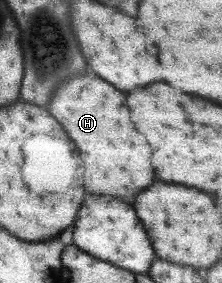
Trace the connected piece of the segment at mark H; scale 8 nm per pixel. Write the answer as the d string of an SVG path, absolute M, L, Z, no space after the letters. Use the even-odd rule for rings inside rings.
M80 74L66 80L50 100L48 112L80 150L80 160L84 162L84 190L88 194L130 202L142 188L154 182L150 148L128 120L124 94L96 74Z

